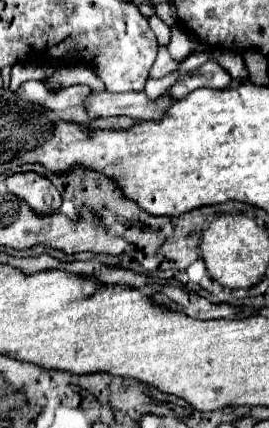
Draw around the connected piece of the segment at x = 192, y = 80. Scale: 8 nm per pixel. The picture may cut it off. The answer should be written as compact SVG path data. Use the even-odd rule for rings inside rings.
M209 59L207 63L199 65L197 69L177 77L177 81L167 89L167 95L171 95L173 99L183 99L201 87L225 89L229 85L231 85L229 73L221 65L217 65L213 59Z

